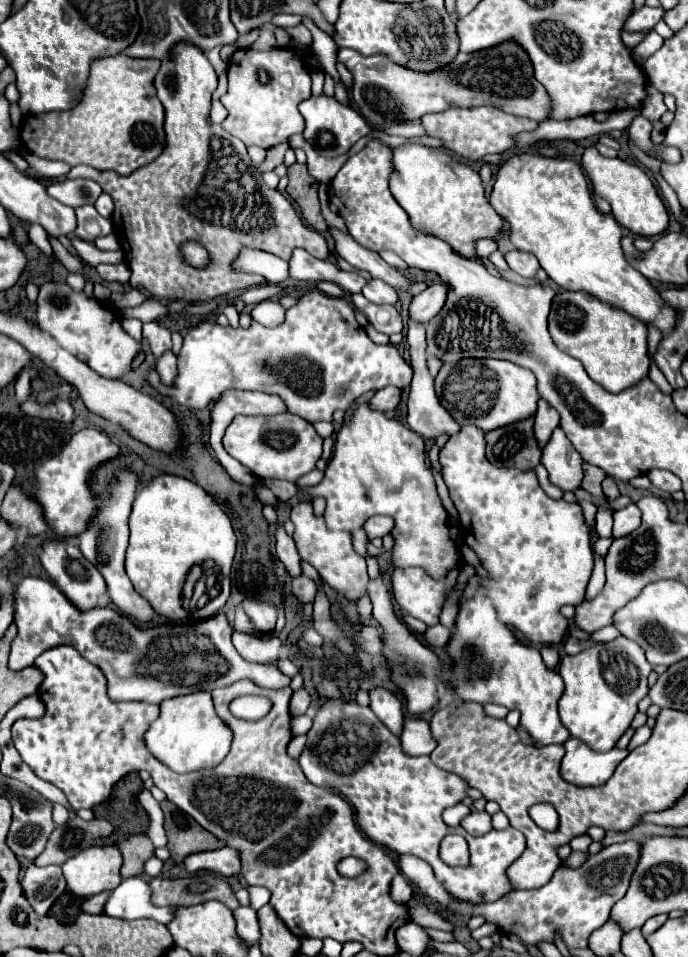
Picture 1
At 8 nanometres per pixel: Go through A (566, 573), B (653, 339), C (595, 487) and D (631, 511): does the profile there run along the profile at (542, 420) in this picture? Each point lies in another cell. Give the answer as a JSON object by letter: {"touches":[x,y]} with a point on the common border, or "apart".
{"A":"apart","B":"apart","C":"apart","D":"apart"}

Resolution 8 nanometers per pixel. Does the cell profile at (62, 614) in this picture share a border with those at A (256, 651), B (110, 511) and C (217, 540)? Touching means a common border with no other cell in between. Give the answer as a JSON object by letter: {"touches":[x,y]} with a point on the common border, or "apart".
{"A":{"touches":[242,655]},"B":{"touches":[129,617]},"C":{"touches":[177,622]}}

